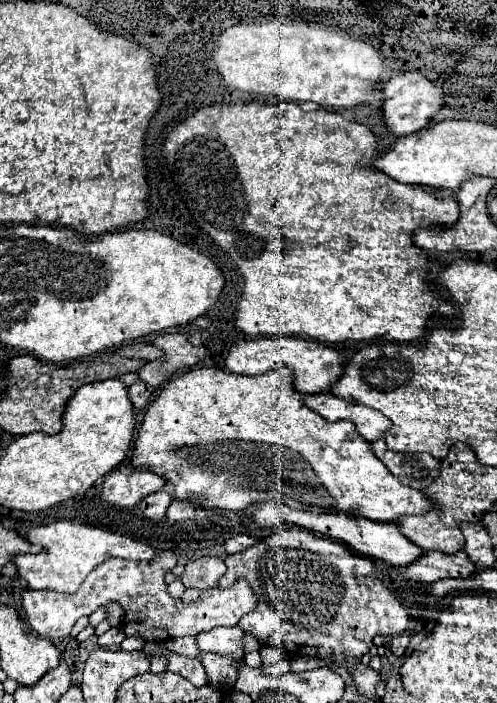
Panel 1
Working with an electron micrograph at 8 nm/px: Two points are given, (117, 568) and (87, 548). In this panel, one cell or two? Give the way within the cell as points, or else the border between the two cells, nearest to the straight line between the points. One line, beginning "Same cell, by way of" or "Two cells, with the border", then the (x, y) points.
Two cells, with the border (77, 589), (79, 589), (87, 575), (95, 567), (98, 567), (103, 561), (111, 557), (120, 557), (128, 560), (149, 560), (154, 559), (155, 555)

